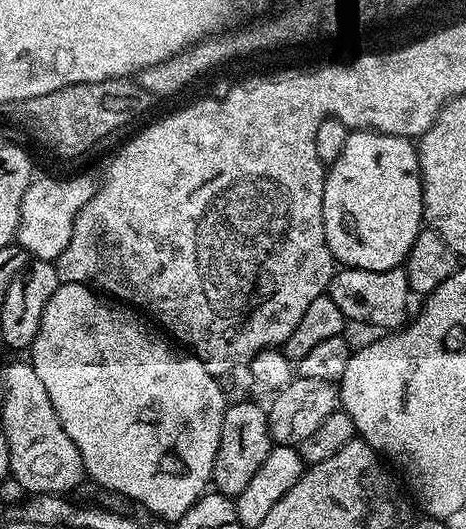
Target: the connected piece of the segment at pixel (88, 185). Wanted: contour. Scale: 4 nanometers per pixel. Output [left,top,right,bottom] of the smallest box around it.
[16,176,95,262]

